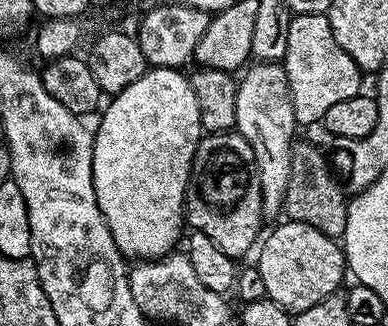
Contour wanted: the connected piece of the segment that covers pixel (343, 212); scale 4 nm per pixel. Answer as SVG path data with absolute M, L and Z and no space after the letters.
M312 142L292 145L293 169L291 182L288 183L284 204L284 215L295 222L303 222L307 226L315 226L323 234L334 238L344 237L347 230L347 192L342 181L333 177L329 164L325 161L325 152Z

